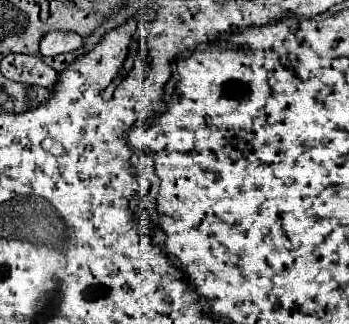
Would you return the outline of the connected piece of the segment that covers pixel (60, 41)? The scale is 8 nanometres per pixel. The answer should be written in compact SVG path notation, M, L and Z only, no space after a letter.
M48 32L40 42L40 54L42 56L58 56L64 52L74 52L82 48L82 38L74 32Z

